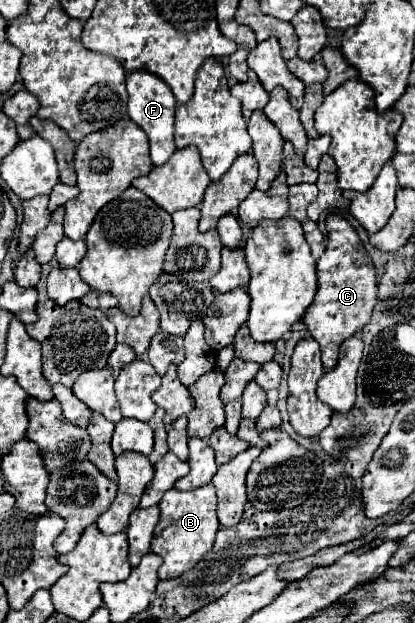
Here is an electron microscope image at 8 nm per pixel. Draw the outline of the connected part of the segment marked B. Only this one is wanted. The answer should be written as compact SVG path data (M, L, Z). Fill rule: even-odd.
M205 484L191 492L177 492L175 488L171 488L169 492L165 492L163 500L159 502L159 508L161 520L151 540L151 552L163 558L163 564L159 568L159 580L173 580L177 576L183 576L213 548L215 534L219 530L219 520L215 512L217 508L215 486Z

